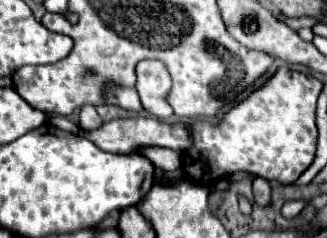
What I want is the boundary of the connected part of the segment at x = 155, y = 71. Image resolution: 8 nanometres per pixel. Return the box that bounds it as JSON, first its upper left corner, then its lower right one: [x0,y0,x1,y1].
[136,60,174,118]

